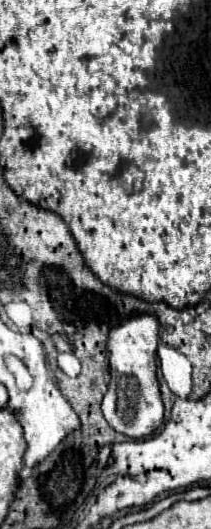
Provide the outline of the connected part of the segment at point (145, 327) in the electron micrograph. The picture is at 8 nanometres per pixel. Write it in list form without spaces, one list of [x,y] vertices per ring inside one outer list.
[[[148,313],[134,315],[108,333],[110,385],[102,401],[102,413],[118,433],[124,433],[134,439],[154,433],[164,419],[164,405],[156,379],[158,339],[160,323],[154,315]]]

